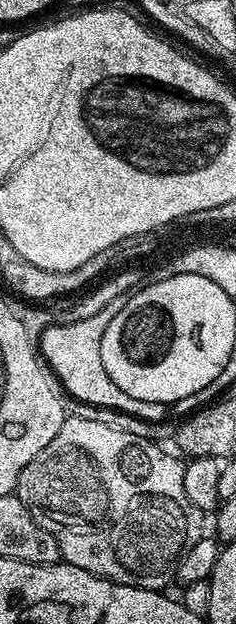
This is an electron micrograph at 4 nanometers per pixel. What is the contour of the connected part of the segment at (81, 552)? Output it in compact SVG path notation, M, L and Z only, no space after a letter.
M71 415L63 422L61 431L57 431L57 435L53 435L53 443L49 443L49 447L40 451L21 471L17 496L25 503L25 507L33 515L33 519L37 519L37 523L41 523L41 527L45 527L45 531L49 531L49 535L53 535L53 539L57 539L59 556L66 564L81 567L81 571L89 571L93 575L129 587L163 591L168 588L166 585L170 583L171 577L173 581L176 576L180 557L201 536L201 530L199 530L201 514L197 507L193 507L193 503L189 503L189 495L185 495L184 462L174 452L172 453L166 453L161 446L154 445L149 438L142 437L139 433L130 433L127 429L118 429L115 425L106 425L103 421L94 421L91 417Z

